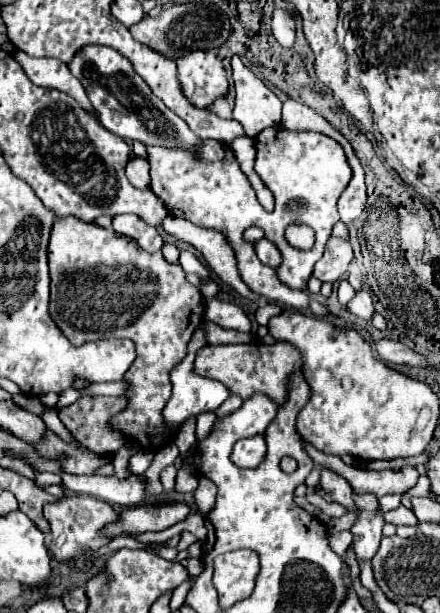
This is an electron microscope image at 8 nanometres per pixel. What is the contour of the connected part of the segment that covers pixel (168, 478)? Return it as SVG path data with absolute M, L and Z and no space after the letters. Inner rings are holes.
M170 465L170 467L166 467L162 473L160 473L160 481L162 481L162 485L164 485L164 491L172 491L174 489L174 481L176 481L176 467L174 465Z

